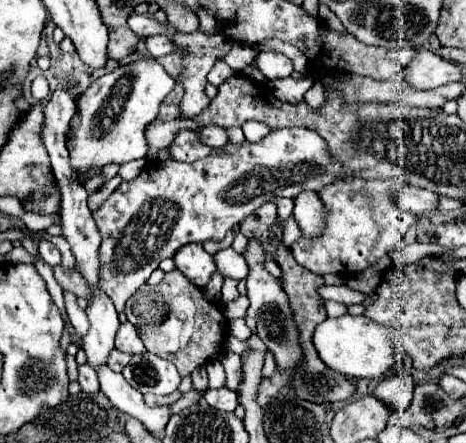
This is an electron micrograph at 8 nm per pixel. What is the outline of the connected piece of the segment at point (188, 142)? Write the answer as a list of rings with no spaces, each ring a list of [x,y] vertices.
[[[180,130],[172,142],[172,146],[168,148],[170,158],[178,160],[178,162],[196,162],[200,158],[206,158],[212,150],[206,148],[198,134],[194,134],[192,130]]]

